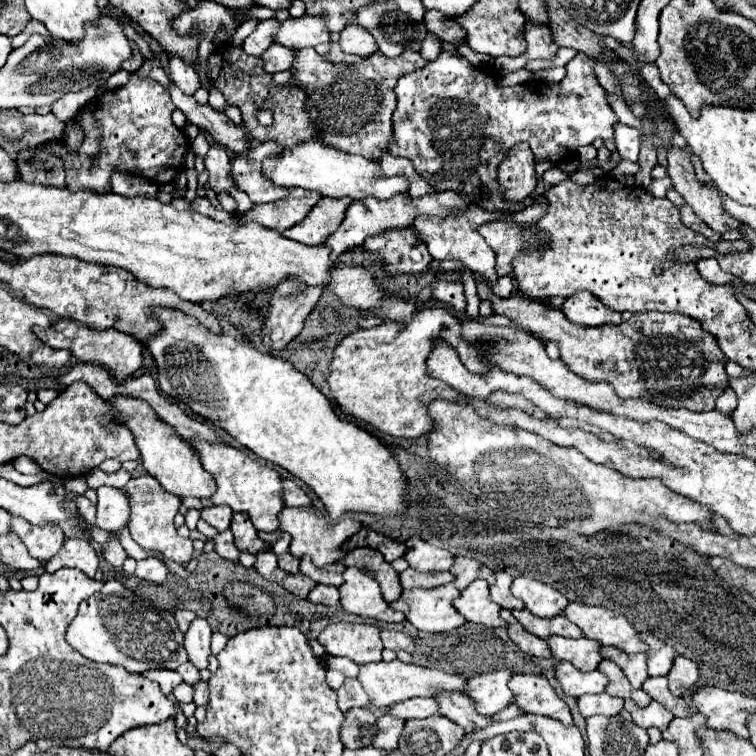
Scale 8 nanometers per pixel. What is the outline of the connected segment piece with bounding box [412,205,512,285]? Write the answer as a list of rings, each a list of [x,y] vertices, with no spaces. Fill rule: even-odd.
[[[470,207],[468,211],[462,211],[458,215],[448,215],[446,219],[438,219],[438,217],[416,217],[414,221],[414,231],[424,239],[430,255],[438,261],[444,259],[456,259],[460,261],[464,267],[468,267],[470,271],[480,273],[482,277],[486,277],[486,281],[490,281],[492,285],[496,283],[496,255],[494,251],[484,243],[484,237],[478,233],[478,227],[490,221],[500,221],[504,215],[512,215],[512,211],[484,211],[482,207]]]

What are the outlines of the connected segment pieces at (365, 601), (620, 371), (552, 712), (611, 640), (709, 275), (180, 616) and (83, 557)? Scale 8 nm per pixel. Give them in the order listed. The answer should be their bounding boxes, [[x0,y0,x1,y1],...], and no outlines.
[[340,567,404,623],[476,279,728,411],[508,675,572,725],[562,603,648,653],[698,259,744,287],[174,611,196,633],[46,539,98,577]]

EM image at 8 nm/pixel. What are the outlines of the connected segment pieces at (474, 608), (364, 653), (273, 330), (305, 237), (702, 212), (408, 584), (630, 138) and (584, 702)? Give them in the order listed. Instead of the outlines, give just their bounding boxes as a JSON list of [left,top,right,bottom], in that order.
[[452,579,506,627],[318,623,382,665],[262,279,322,349],[284,197,352,245],[668,147,742,233],[400,569,454,589],[614,123,640,163],[578,693,624,717]]

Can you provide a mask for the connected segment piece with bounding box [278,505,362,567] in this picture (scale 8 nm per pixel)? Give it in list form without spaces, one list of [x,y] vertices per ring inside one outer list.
[[[304,505],[304,507],[284,507],[280,511],[280,529],[292,535],[292,543],[290,543],[290,553],[294,557],[302,557],[302,555],[310,555],[312,563],[316,567],[324,567],[336,561],[342,561],[346,551],[342,549],[342,543],[352,537],[354,533],[360,531],[360,523],[354,519],[340,519],[340,521],[330,521],[328,515],[320,513],[318,509],[314,509],[312,505]]]

